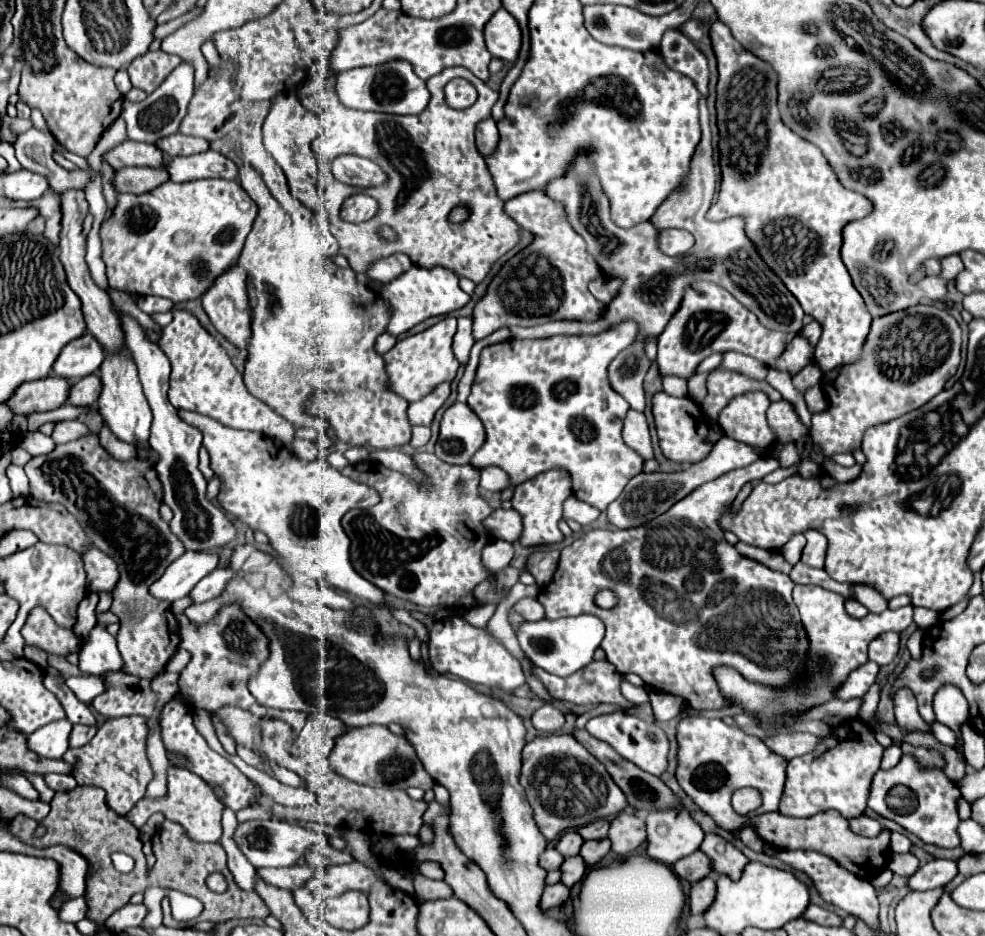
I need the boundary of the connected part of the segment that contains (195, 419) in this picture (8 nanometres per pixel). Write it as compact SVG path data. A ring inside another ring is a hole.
M180 410L178 414L204 434L202 444L210 454L210 466L222 480L218 500L237 530L238 542L252 544L273 558L276 550L284 560L278 563L287 570L290 578L286 598L300 606L328 606L328 598L336 592L348 596L356 606L360 606L355 601L358 598L374 606L390 608L386 594L352 568L348 556L350 540L340 526L340 520L348 510L370 508L380 502L374 488L344 478L324 456L314 462L302 462L282 442L260 432L236 430L198 412ZM324 512L334 516L324 516ZM255 530L262 530L270 544L258 543L254 538Z

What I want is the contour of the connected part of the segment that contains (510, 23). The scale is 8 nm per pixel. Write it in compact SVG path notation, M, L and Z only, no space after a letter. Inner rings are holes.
M500 8L484 28L484 38L488 51L494 58L506 63L514 63L521 48L521 30L518 22Z

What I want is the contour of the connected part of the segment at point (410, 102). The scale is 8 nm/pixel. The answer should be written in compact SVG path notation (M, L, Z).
M388 62L384 66L366 66L340 72L336 76L336 94L348 108L386 114L418 114L428 104L426 82L416 78L406 62Z

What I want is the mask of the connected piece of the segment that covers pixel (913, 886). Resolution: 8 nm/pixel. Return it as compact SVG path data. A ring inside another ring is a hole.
M934 858L928 864L920 866L918 872L914 872L908 878L908 888L910 890L930 890L930 888L946 886L956 874L958 874L958 868L954 860Z

